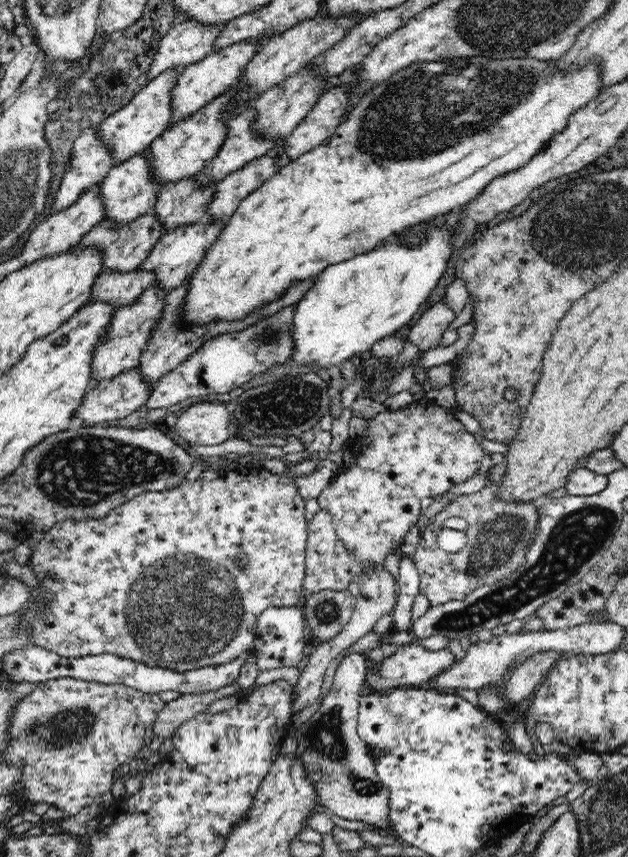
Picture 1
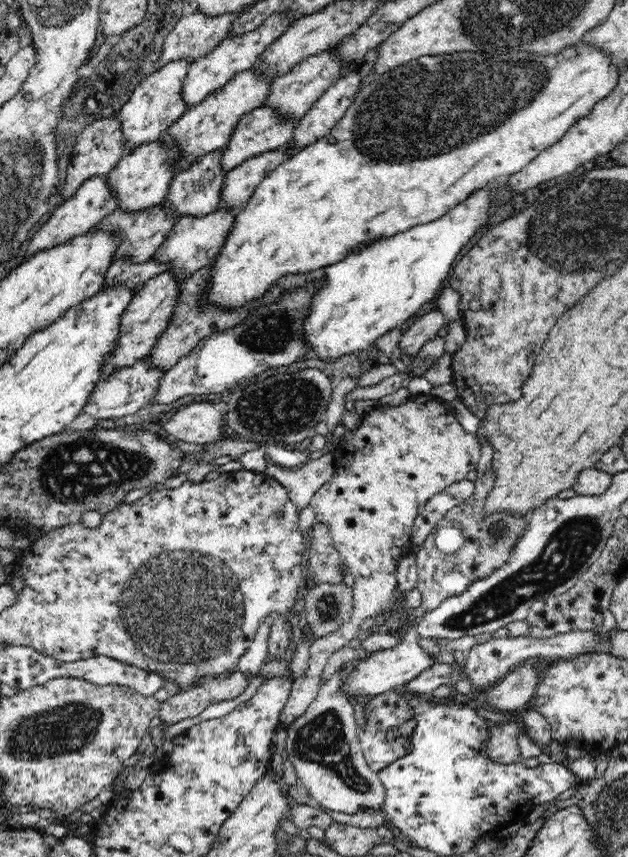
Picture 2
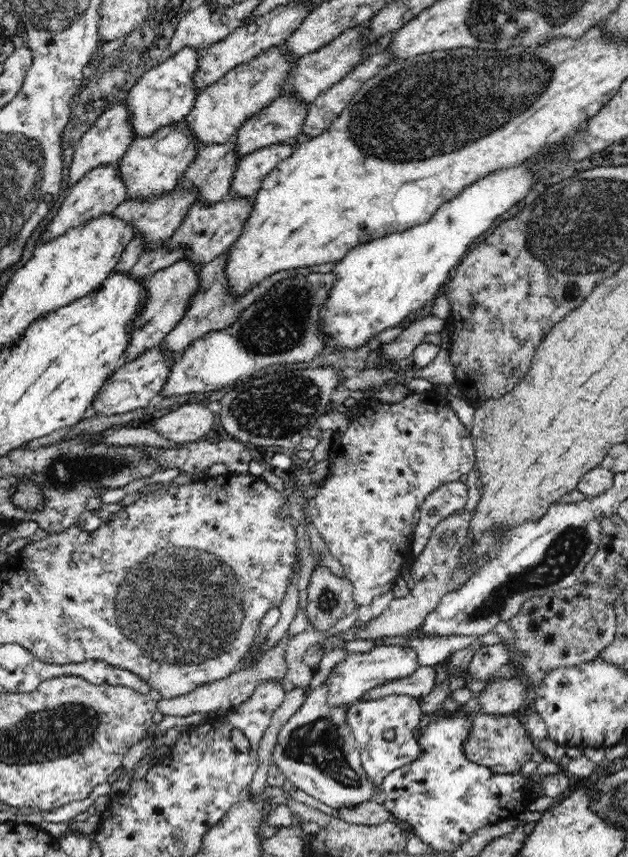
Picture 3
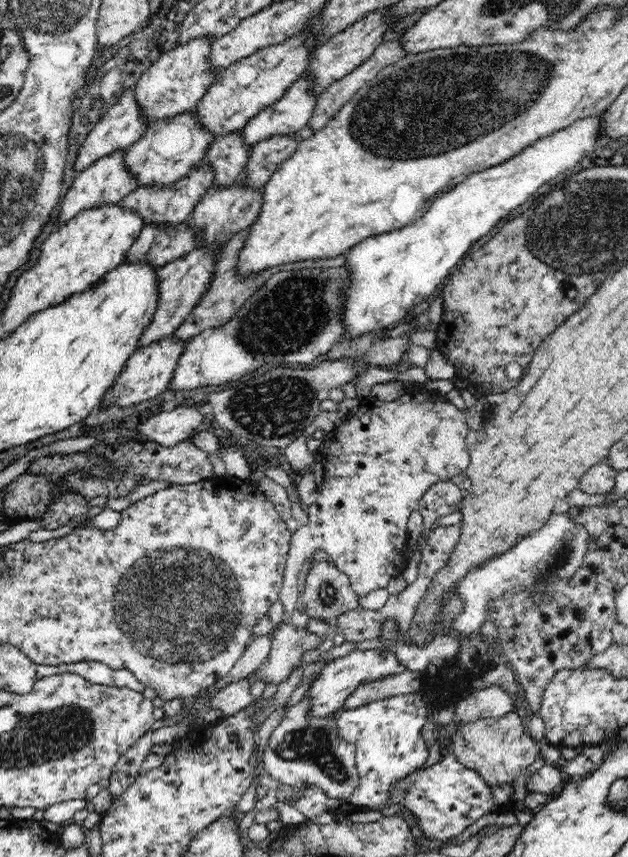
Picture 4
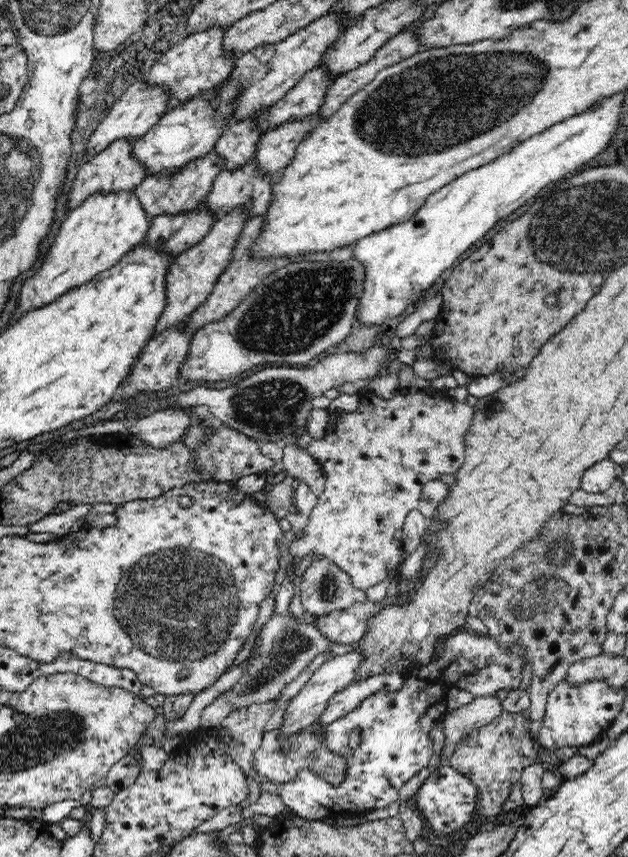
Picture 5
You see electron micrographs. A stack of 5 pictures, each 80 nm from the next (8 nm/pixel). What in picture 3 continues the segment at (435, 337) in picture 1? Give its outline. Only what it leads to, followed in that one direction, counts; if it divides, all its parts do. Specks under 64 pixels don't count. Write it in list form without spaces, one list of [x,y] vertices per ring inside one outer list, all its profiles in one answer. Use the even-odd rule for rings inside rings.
[[[434,314],[415,320],[412,325],[401,330],[393,341],[381,346],[379,352],[384,354],[387,364],[396,364],[399,360],[410,357],[420,344],[424,344],[429,334],[441,332],[445,324],[446,319],[440,319]]]

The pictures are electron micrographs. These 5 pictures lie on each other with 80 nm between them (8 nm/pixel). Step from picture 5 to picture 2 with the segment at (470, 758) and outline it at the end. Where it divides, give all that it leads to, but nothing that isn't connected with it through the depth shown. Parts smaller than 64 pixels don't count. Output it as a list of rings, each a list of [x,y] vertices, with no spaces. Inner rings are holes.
[[[514,721],[508,724],[494,724],[485,744],[485,754],[492,760],[502,764],[518,762],[522,759],[520,757],[520,748],[516,743],[518,734],[520,734],[520,726]]]

